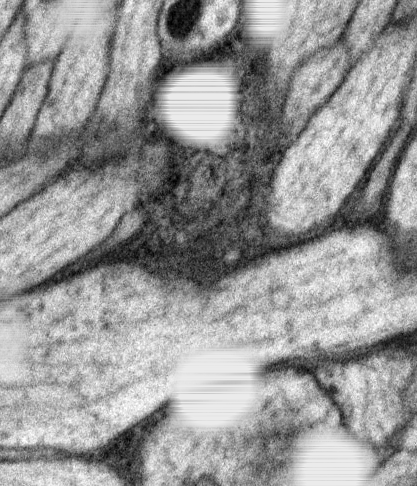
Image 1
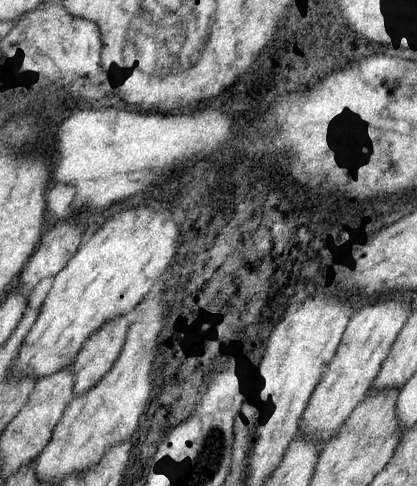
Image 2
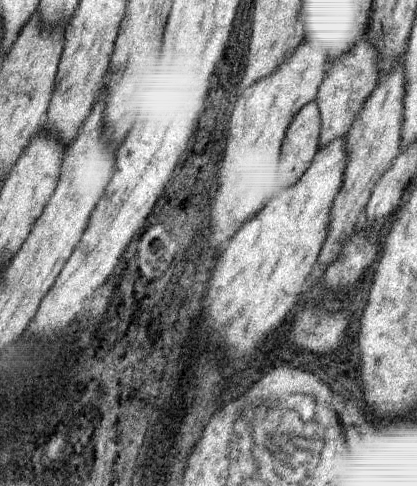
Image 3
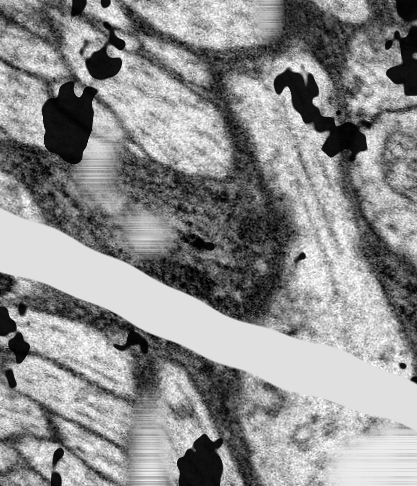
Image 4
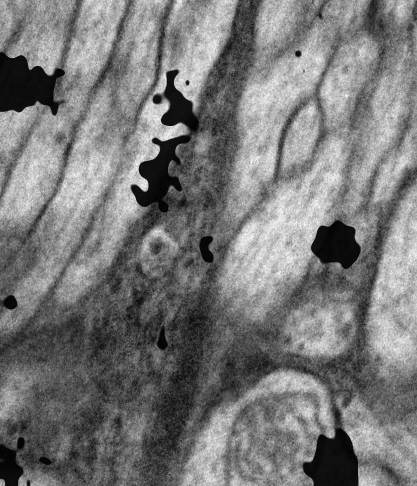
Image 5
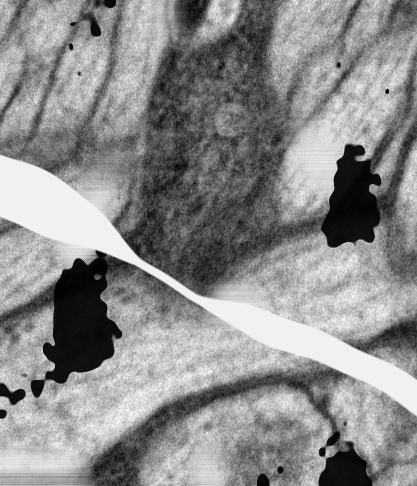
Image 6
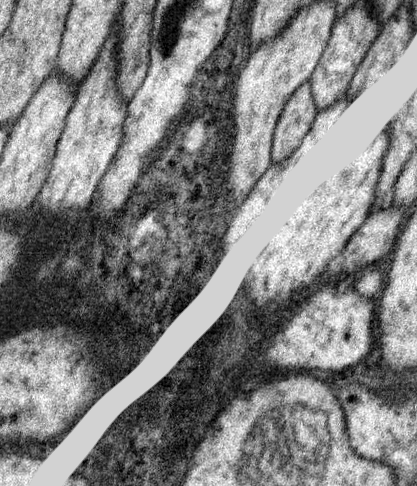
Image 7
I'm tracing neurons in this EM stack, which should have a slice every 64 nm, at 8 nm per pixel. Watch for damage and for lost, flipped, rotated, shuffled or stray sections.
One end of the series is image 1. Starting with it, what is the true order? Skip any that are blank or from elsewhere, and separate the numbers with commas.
1, 6, 4, 2, 7, 5, 3

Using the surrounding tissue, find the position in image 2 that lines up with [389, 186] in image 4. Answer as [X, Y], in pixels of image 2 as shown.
[184, 68]

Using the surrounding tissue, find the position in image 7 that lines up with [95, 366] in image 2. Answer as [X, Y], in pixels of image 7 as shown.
[297, 101]

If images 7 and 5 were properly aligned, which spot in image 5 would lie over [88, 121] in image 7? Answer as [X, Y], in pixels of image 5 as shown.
[99, 129]

